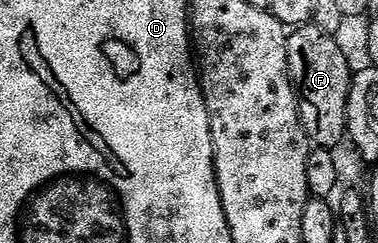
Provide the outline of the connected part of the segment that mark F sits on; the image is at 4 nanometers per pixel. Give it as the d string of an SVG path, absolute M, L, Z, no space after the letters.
M313 23L298 26L287 39L287 74L299 99L307 140L312 146L332 151L338 150L338 145L347 137L347 100L353 76L353 68L347 62L342 47L335 41L338 40L332 34L321 31Z

